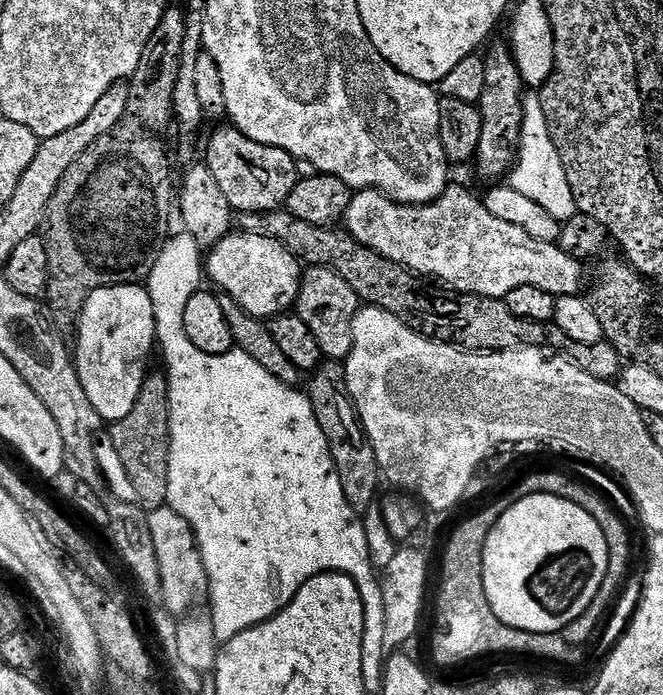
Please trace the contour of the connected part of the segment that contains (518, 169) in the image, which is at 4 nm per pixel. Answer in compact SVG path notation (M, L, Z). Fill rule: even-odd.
M532 90L524 97L524 121L522 122L522 138L515 165L510 173L510 187L518 190L518 194L526 194L561 222L577 215L576 199L570 190L570 182L566 182L566 170L562 166L562 158L550 138L550 130L546 122L546 114L542 114L542 102L539 91Z

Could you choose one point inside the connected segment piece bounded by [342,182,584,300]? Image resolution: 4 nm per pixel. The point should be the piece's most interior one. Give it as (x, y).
(453, 240)

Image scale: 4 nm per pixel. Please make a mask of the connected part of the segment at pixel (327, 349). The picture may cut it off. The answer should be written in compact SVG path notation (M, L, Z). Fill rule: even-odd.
M315 266L303 269L294 311L306 326L310 326L314 338L318 338L321 357L341 362L347 360L352 349L354 318L361 307L362 301L354 286L334 270Z

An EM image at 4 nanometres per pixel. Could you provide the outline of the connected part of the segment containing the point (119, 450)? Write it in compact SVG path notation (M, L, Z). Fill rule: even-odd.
M149 375L141 387L134 408L126 418L113 423L112 444L116 447L116 456L132 483L135 503L145 510L162 508L168 502L168 471L170 454L170 410L168 409L168 381L163 375Z

